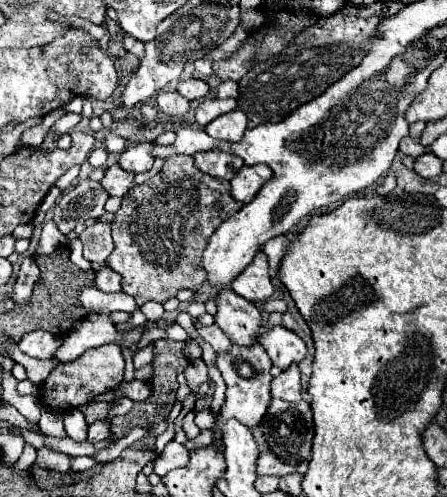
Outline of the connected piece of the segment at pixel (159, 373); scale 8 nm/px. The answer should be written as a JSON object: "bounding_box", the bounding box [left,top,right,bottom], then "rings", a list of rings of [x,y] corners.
{"bounding_box":[110,341,190,439],"rings":[[[156,341],[156,351],[154,351],[154,363],[152,363],[152,379],[148,381],[152,387],[152,395],[146,401],[136,401],[134,407],[130,409],[130,413],[122,415],[122,417],[112,417],[112,425],[110,425],[110,439],[122,439],[124,435],[130,433],[132,427],[156,427],[160,421],[164,421],[172,409],[172,405],[176,403],[176,391],[178,391],[178,373],[184,373],[184,369],[190,365],[190,359],[184,355],[184,341]]]}

